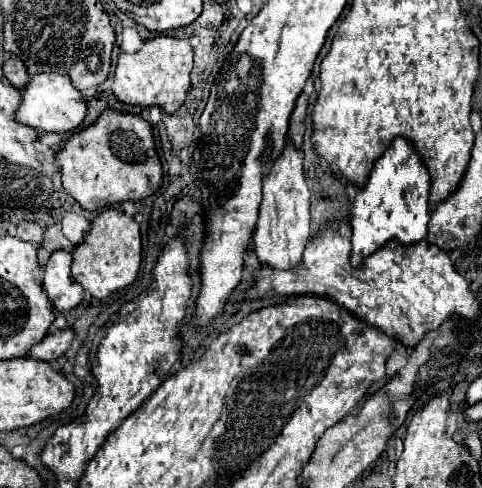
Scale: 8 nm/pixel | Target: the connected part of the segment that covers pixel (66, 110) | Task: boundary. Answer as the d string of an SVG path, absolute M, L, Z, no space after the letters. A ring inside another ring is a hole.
M37 74L21 90L21 108L17 108L17 122L39 132L69 132L85 118L85 96L63 74Z

